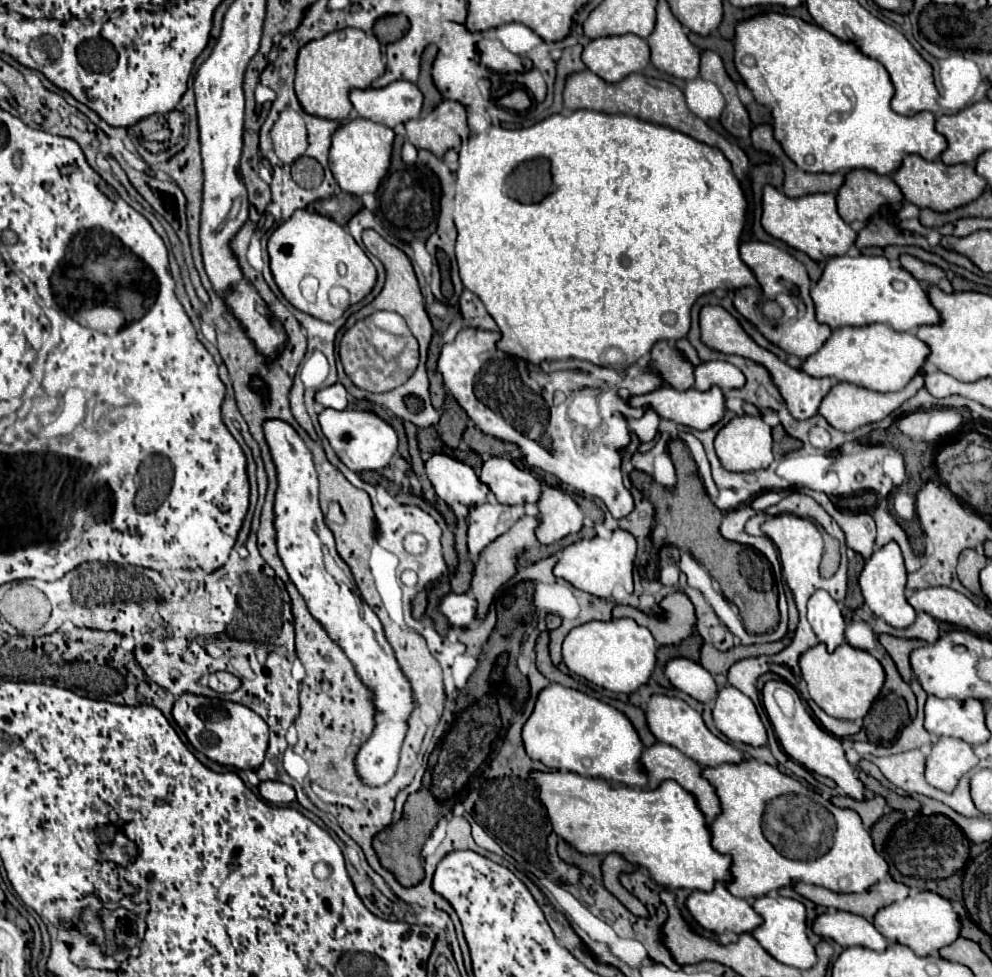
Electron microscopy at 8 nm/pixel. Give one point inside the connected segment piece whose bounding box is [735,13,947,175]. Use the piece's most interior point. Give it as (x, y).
(827, 99)

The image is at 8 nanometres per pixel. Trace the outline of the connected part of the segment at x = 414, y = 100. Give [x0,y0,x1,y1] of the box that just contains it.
[351,81,423,127]

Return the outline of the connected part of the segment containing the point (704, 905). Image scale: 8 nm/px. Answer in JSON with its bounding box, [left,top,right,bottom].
[687,883,763,935]

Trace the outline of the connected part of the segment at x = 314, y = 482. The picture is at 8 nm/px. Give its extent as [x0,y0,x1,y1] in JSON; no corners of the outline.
[263,419,413,787]

